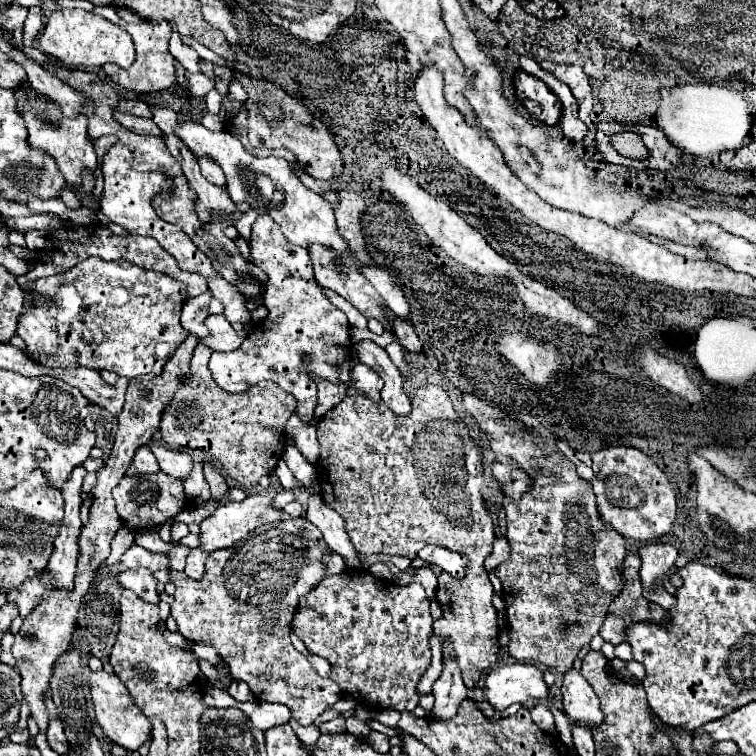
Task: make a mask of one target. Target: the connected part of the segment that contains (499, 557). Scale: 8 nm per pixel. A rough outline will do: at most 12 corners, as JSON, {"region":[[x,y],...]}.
{"region":[[506,538],[494,540],[494,550],[486,560],[486,572],[492,572],[510,557]]}

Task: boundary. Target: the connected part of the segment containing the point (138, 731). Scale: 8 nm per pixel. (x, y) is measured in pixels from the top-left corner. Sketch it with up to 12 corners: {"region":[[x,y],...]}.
{"region":[[90,672],[96,722],[138,750],[150,722],[112,672]]}

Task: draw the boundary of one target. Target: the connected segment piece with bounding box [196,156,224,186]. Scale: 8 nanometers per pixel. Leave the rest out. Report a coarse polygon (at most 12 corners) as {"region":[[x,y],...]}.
{"region":[[208,156],[198,160],[208,182],[224,186],[224,172]]}

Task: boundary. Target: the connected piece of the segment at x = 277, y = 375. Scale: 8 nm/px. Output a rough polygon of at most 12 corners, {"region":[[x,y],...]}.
{"region":[[268,214],[250,254],[270,314],[234,352],[212,352],[226,392],[272,380],[312,422],[316,382],[352,356],[344,312],[308,250]]}

